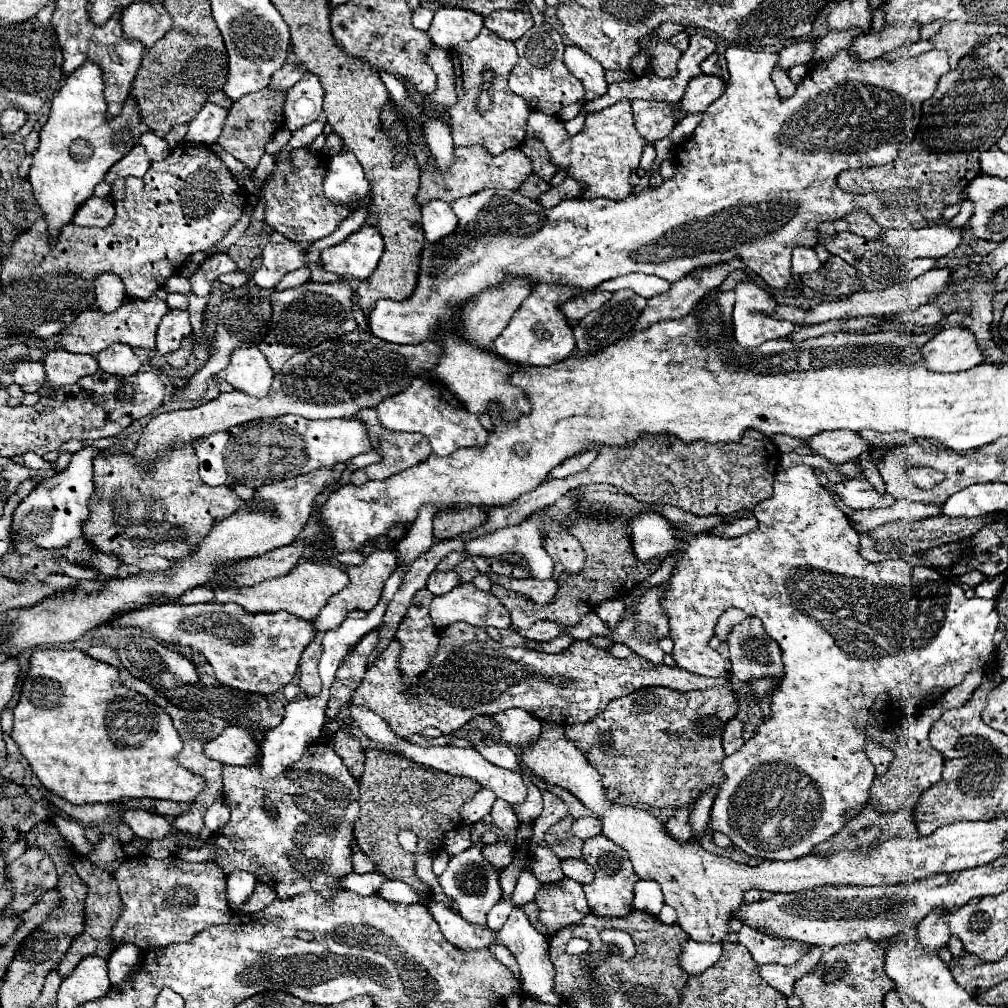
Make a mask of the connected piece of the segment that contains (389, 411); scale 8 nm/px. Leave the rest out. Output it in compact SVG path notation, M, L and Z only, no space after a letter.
M414 378L410 388L390 396L388 400L376 406L380 424L390 432L418 432L428 438L432 450L438 456L448 456L464 446L482 446L486 442L486 430L480 424L478 416L462 408L460 400L440 384L428 384L422 378Z

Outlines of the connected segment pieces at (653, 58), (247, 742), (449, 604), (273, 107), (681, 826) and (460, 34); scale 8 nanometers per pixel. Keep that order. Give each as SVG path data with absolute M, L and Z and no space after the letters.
M648 34L638 42L638 46L648 54L648 64L656 76L671 78L676 75L676 63L682 53L669 41L652 38L652 34Z
M228 726L220 736L204 744L204 754L220 764L248 766L258 756L258 746L248 730L240 726Z
M460 584L448 594L436 596L430 604L430 616L436 628L446 628L458 620L478 628L508 628L510 614L490 592L478 590L474 584Z
M264 88L260 92L252 92L248 96L242 96L240 100L236 100L232 104L232 108L228 110L222 134L218 138L218 142L224 146L224 150L230 152L236 160L246 164L248 168L256 168L258 160L264 154L264 144L270 140L270 136L276 130L280 130L284 126L284 114L282 114L284 96L286 96L284 92Z
M692 806L688 808L680 808L680 810L674 810L668 824L666 824L666 832L670 832L670 836L678 842L688 842L692 838L692 832L690 832L690 826L688 826L688 816L690 816L690 810Z
M438 8L428 30L434 44L452 50L460 42L476 38L484 26L484 16L478 12L468 12L464 8Z

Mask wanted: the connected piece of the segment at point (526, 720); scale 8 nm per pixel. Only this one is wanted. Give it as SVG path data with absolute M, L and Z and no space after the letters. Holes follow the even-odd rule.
M512 708L496 714L496 722L502 726L502 740L508 746L530 746L540 738L540 722L524 710ZM520 738L520 740L518 740Z

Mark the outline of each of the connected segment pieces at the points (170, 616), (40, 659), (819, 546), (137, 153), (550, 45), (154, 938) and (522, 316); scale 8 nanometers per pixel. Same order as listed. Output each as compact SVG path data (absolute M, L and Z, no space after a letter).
M160 604L152 608L138 608L136 612L122 612L114 616L108 626L140 628L142 632L168 642L176 648L192 648L204 654L214 668L216 678L242 692L274 694L292 682L304 648L314 640L312 622L300 620L288 612L248 614L238 604Z
M44 648L30 656L30 668L14 708L14 728L10 736L44 788L72 804L120 802L128 798L192 802L204 790L204 778L174 760L176 752L182 750L182 740L170 716L142 694L122 686L114 666L98 662L76 648Z
M794 466L794 468L788 468L786 472L778 472L776 480L774 480L774 494L770 498L762 500L754 508L754 516L760 524L756 532L744 534L738 538L722 538L722 536L714 536L714 534L682 532L682 530L670 526L670 522L664 516L660 516L658 512L644 510L644 512L638 512L630 518L630 540L632 540L632 550L640 562L648 562L652 558L666 560L668 556L674 558L674 570L672 570L672 576L670 576L668 586L664 590L664 596L660 598L660 606L662 606L664 614L668 616L670 638L674 640L672 656L676 660L676 666L690 670L690 672L696 672L700 676L722 676L722 672L726 668L725 661L706 658L706 656L709 656L709 642L710 638L715 635L716 622L718 622L720 614L726 612L728 608L740 608L740 610L746 610L748 616L760 618L766 634L770 634L770 638L774 638L780 644L786 674L780 680L780 688L772 696L772 704L770 704L772 718L764 720L760 724L760 728L756 730L756 734L748 742L744 742L744 746L736 754L724 758L722 770L726 774L726 780L720 786L718 796L716 796L714 806L712 806L710 830L720 830L720 832L728 834L730 840L738 848L748 852L750 856L772 858L772 860L796 860L796 858L802 858L806 854L812 854L816 844L820 844L820 842L828 840L830 836L834 836L836 832L840 832L846 826L846 812L848 810L852 810L856 806L866 806L870 800L870 786L872 786L872 780L876 778L876 774L874 774L874 768L868 762L868 756L864 752L864 734L860 732L860 726L862 724L874 724L874 722L892 724L894 712L882 712L884 702L892 700L892 708L896 704L896 708L902 708L902 710L920 710L924 706L922 698L928 690L938 688L938 690L946 692L952 686L960 684L964 674L970 670L991 670L992 674L997 668L996 646L992 636L998 628L998 614L996 614L994 600L984 600L984 598L976 598L976 596L966 598L964 590L956 582L942 576L934 568L926 568L926 566L910 568L908 562L904 562L904 560L884 560L884 562L876 564L876 576L866 576L866 560L858 552L860 534L856 530L852 530L848 516L844 512L840 512L840 508L836 508L832 494L824 486L820 486L820 482L816 480L814 470L810 466Z
M84 62L68 76L66 84L52 100L48 122L40 130L40 146L32 154L28 182L40 216L48 224L50 244L56 244L60 228L72 222L76 210L94 194L94 186L104 180L106 172L106 182L112 182L126 176L144 176L150 168L150 158L144 146L138 144L140 114L136 104L128 100L120 116L106 120L102 90L100 68L94 62Z
M544 22L540 26L532 26L514 44L518 48L520 60L514 66L514 70L510 72L510 78L508 78L510 90L514 94L522 96L532 110L556 116L560 108L584 98L584 86L568 72L568 68L562 62L564 42L562 42L562 36L556 32L556 28L550 22Z
M140 854L126 858L114 872L114 878L126 906L112 932L118 944L130 942L142 952L150 952L152 948L166 948L192 940L202 930L214 924L226 924L232 918L224 894L226 874L216 862L192 864L178 856L156 860Z
M542 284L536 288L516 310L508 326L502 330L502 334L494 342L494 350L500 358L512 362L512 364L530 364L530 366L552 366L554 362L560 362L570 356L574 350L574 336L572 328L568 326L568 320L562 312L562 304L572 296L568 290L550 288Z

